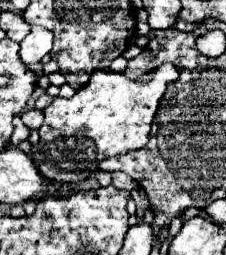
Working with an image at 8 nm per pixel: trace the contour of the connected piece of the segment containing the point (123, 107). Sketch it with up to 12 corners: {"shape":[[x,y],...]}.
{"shape":[[96,71],[44,109],[30,159],[72,183],[142,149],[168,83]]}

